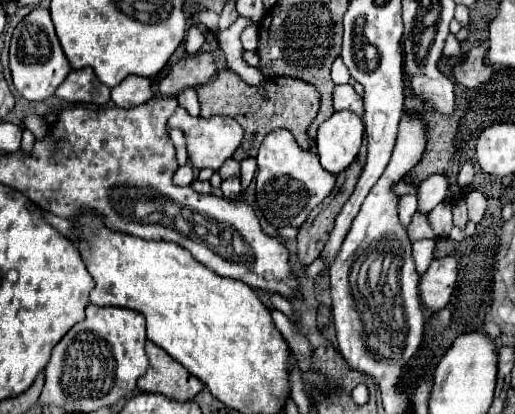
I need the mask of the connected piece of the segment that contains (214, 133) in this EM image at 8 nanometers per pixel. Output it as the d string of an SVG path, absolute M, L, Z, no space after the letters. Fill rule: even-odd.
M176 108L176 112L168 120L168 130L172 130L172 128L184 130L186 148L188 148L188 162L198 170L202 170L202 168L218 170L222 166L222 162L226 158L230 158L234 154L234 150L240 146L240 140L244 134L242 126L234 118L226 118L226 116L214 116L214 118L196 116L194 118L184 108Z

